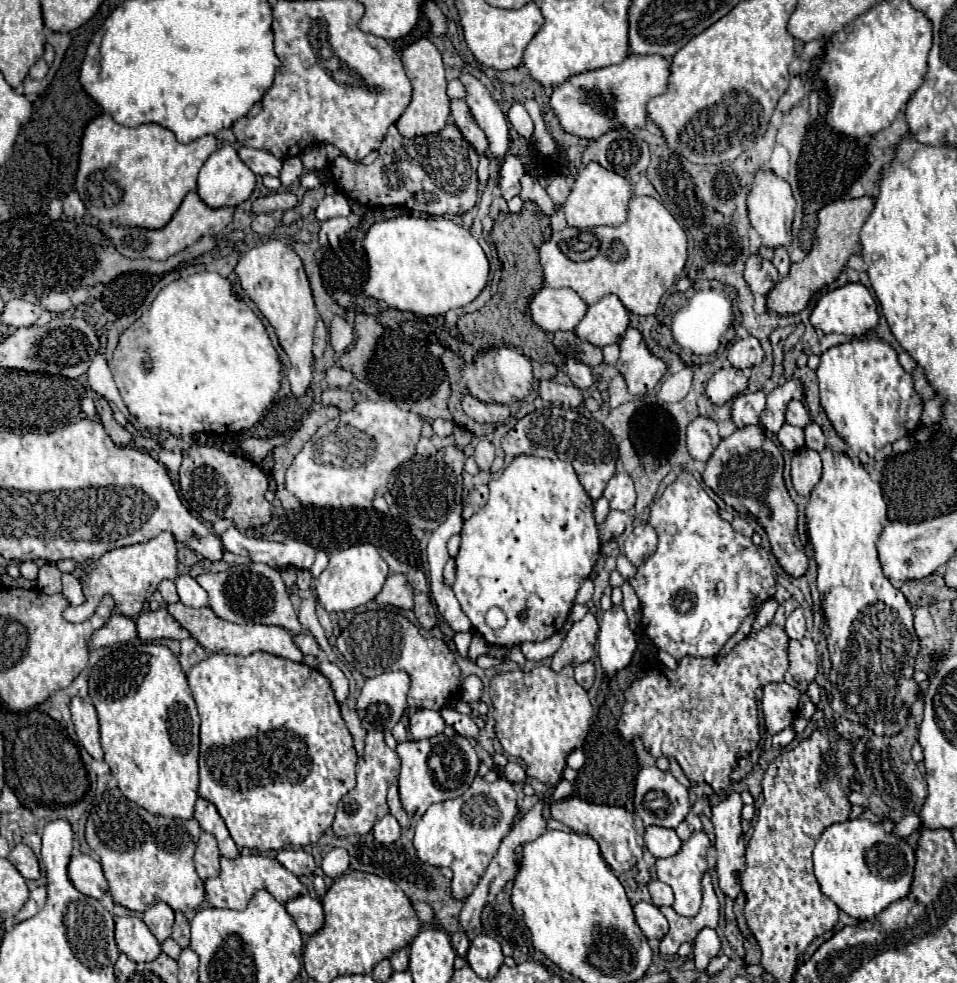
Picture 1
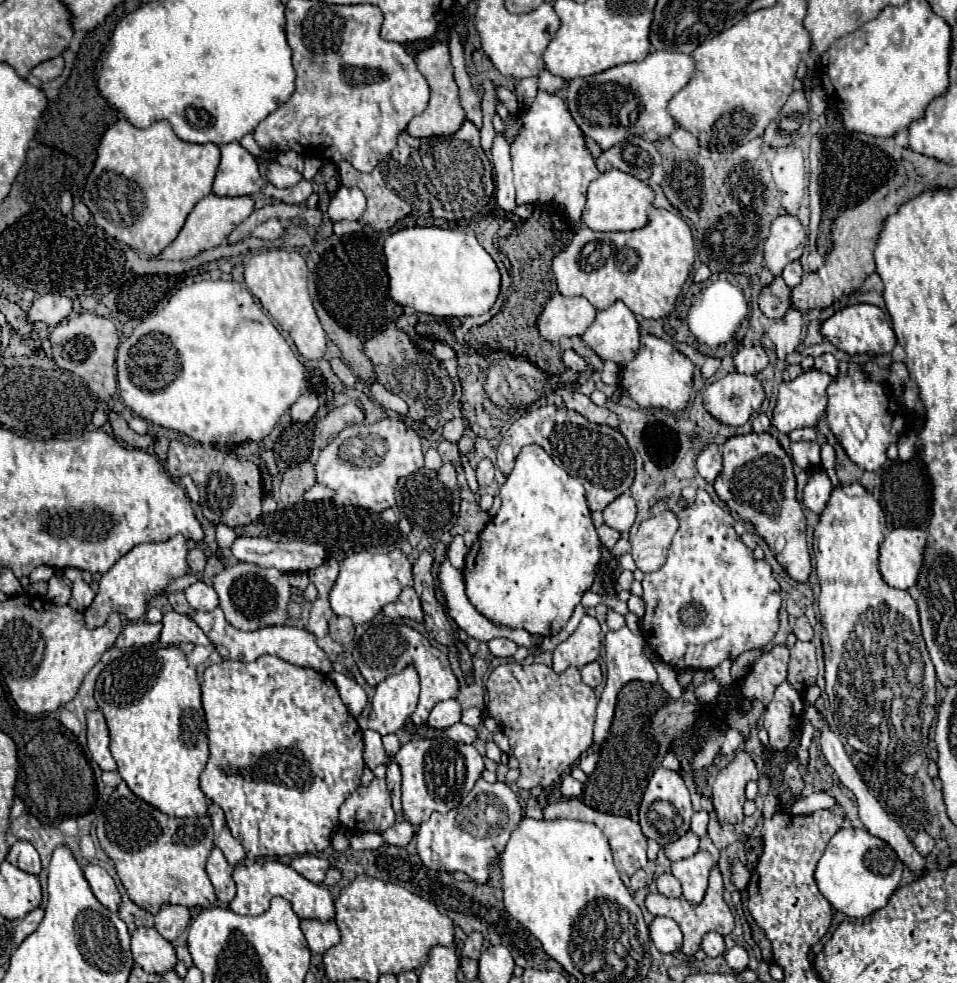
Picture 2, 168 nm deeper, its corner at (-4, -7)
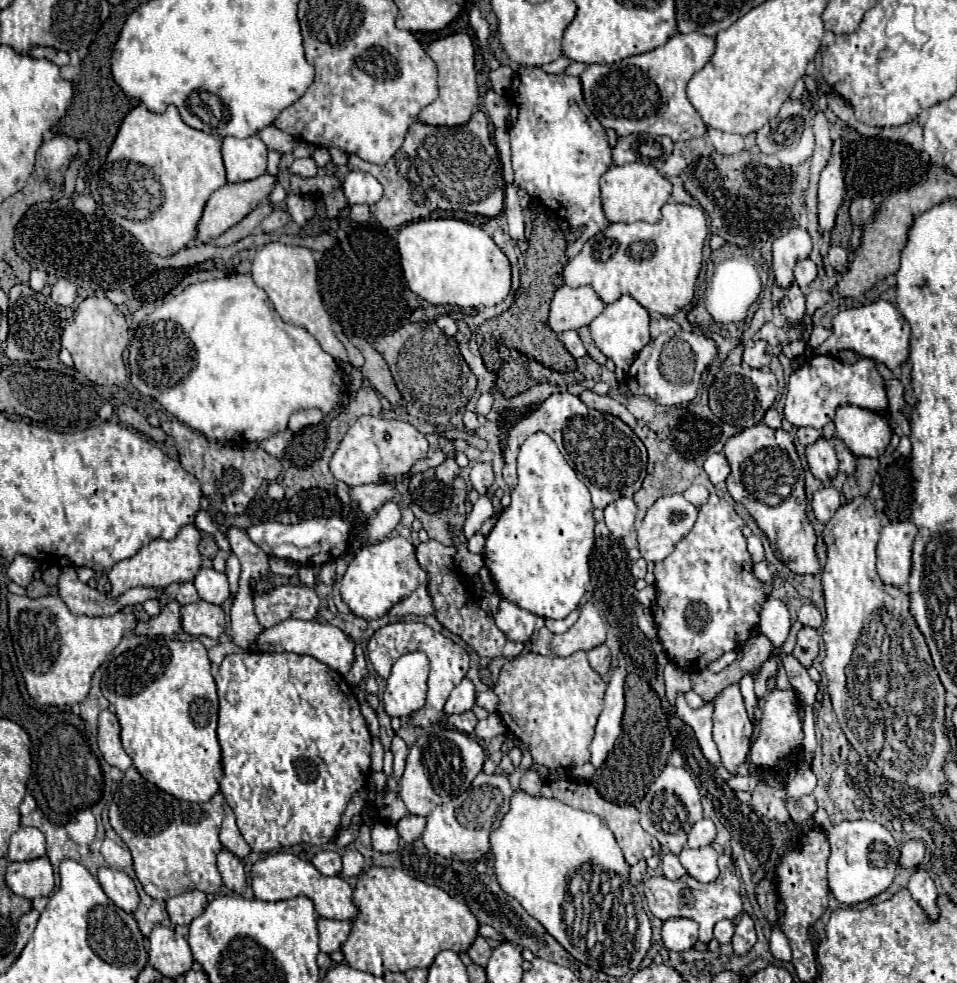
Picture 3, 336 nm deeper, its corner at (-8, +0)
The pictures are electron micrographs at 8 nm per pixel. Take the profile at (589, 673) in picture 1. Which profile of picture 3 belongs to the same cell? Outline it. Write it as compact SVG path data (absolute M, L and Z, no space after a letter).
M598 645L588 651L588 661L592 669L596 669L600 675L606 675L610 671L610 649L606 645Z

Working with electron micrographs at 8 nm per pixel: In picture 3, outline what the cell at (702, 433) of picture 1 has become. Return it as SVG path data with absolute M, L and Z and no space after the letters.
M712 453L712 457L706 459L704 469L712 481L712 485L722 485L726 477L730 475L730 465L722 453Z

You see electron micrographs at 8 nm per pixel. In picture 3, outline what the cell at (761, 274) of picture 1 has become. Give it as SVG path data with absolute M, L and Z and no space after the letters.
M794 283L792 287L786 289L786 297L778 305L780 313L788 319L792 327L804 325L804 315L806 315L806 299L800 291L800 287Z

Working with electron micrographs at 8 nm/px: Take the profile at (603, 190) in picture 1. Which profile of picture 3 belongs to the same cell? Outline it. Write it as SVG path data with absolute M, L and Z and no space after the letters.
M642 163L610 167L600 179L600 189L602 189L604 213L606 213L608 221L612 221L612 223L616 223L616 221L658 223L662 219L660 209L672 195L672 183L664 175L660 175L656 167L642 165Z

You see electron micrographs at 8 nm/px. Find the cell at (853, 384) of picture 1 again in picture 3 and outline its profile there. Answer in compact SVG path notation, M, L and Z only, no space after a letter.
M848 405L840 407L834 417L838 439L856 457L880 457L890 443L890 425L884 415Z

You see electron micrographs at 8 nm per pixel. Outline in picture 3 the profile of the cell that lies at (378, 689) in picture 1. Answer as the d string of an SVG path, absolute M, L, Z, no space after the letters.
M416 651L416 653L406 653L402 655L394 667L392 667L392 675L386 681L386 691L384 691L384 709L390 717L408 717L412 711L418 711L424 707L426 703L426 679L428 679L428 657L424 657L424 653Z

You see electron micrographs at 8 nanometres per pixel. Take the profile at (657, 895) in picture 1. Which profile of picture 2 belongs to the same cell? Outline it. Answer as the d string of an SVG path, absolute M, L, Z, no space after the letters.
M670 872L660 874L660 876L656 878L656 886L658 886L658 892L664 894L664 896L668 896L668 898L680 898L680 896L682 896L680 882L678 882Z

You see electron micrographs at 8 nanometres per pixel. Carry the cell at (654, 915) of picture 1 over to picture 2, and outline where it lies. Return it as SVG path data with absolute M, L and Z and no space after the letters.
M656 916L650 922L650 938L652 938L652 944L662 954L672 954L682 944L682 932L680 932L678 924L666 916Z

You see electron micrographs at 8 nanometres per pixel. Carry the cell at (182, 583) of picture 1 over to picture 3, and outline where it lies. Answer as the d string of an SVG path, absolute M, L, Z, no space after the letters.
M200 569L200 573L194 579L194 585L198 589L200 599L222 605L230 599L230 585L226 573L220 573L216 569Z

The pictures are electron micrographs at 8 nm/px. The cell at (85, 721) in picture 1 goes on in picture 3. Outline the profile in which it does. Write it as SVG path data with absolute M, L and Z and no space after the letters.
M110 709L100 713L98 747L108 765L118 767L120 771L126 771L132 765L130 755L124 751L124 747L120 743L120 723Z

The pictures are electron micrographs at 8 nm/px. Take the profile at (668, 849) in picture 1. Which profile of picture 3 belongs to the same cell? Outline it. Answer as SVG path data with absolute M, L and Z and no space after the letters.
M700 819L696 825L692 825L688 833L688 847L698 849L710 845L714 837L716 837L716 825L712 823L712 819Z

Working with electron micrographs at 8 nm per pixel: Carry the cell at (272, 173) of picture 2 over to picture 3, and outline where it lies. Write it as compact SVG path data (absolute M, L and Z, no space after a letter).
M308 157L308 159L294 159L294 163L290 167L290 173L296 173L300 177L314 177L318 173L318 165L314 163L312 157Z

